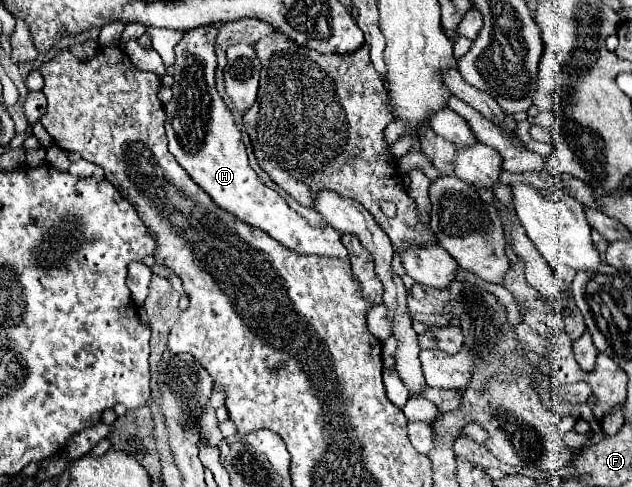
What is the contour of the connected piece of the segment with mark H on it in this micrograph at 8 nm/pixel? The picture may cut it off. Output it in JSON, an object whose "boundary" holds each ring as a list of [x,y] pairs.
{"boundary":[[[199,26],[195,30],[189,30],[175,46],[177,60],[173,64],[173,100],[165,104],[169,152],[185,168],[191,180],[199,184],[217,206],[221,206],[235,218],[267,232],[271,238],[299,254],[347,258],[347,248],[341,244],[341,234],[337,230],[333,230],[331,226],[323,230],[311,228],[295,210],[287,206],[287,202],[273,188],[265,186],[255,170],[249,166],[241,132],[237,130],[229,108],[215,90],[215,38],[217,28]]]}

